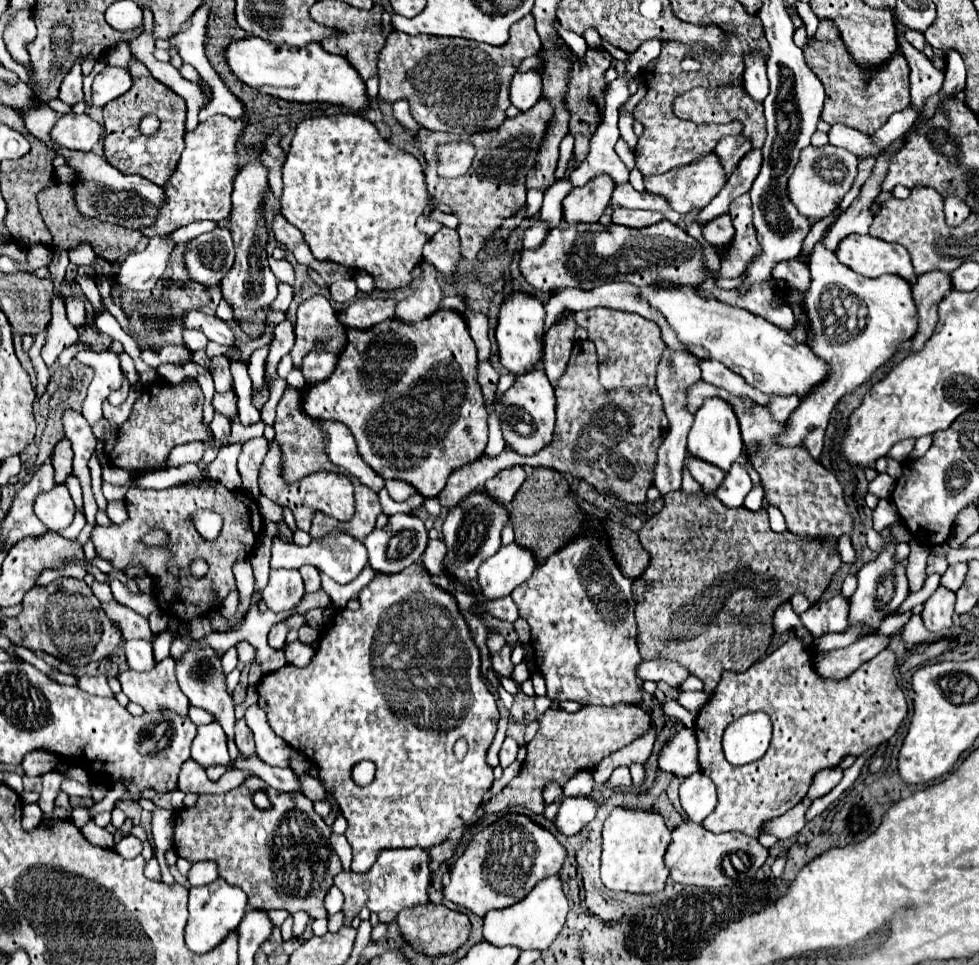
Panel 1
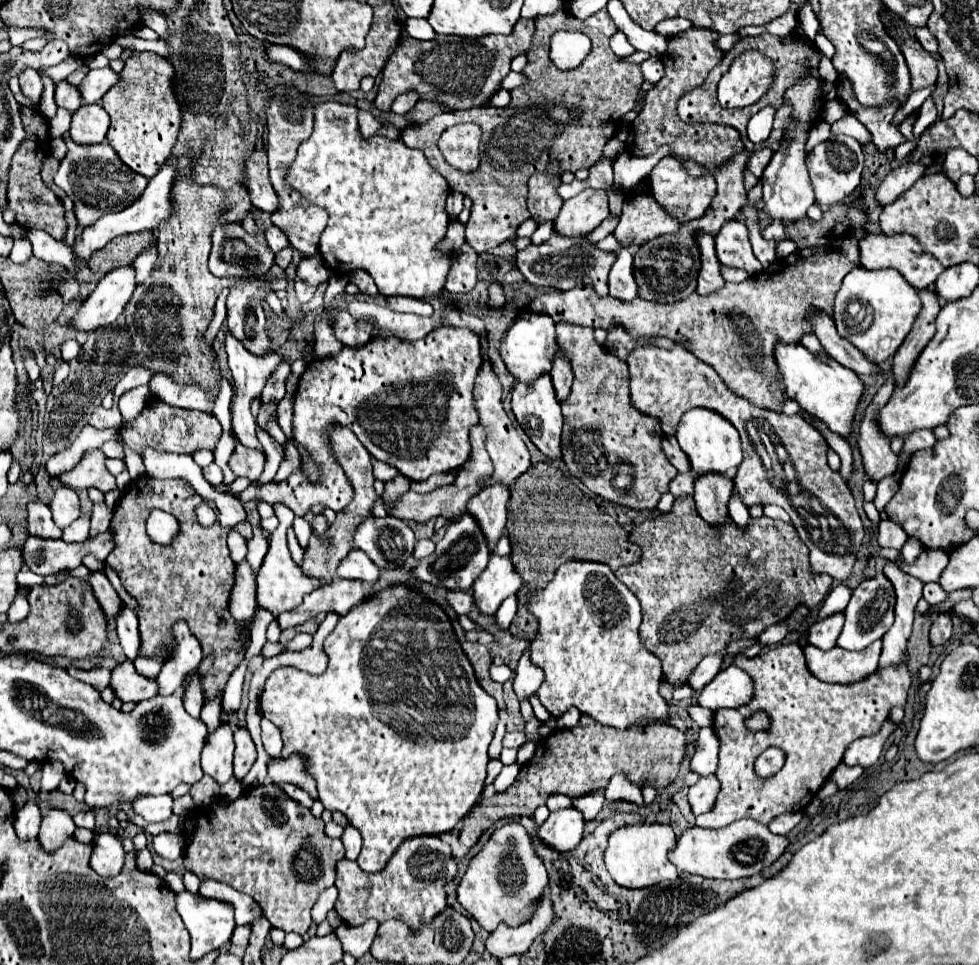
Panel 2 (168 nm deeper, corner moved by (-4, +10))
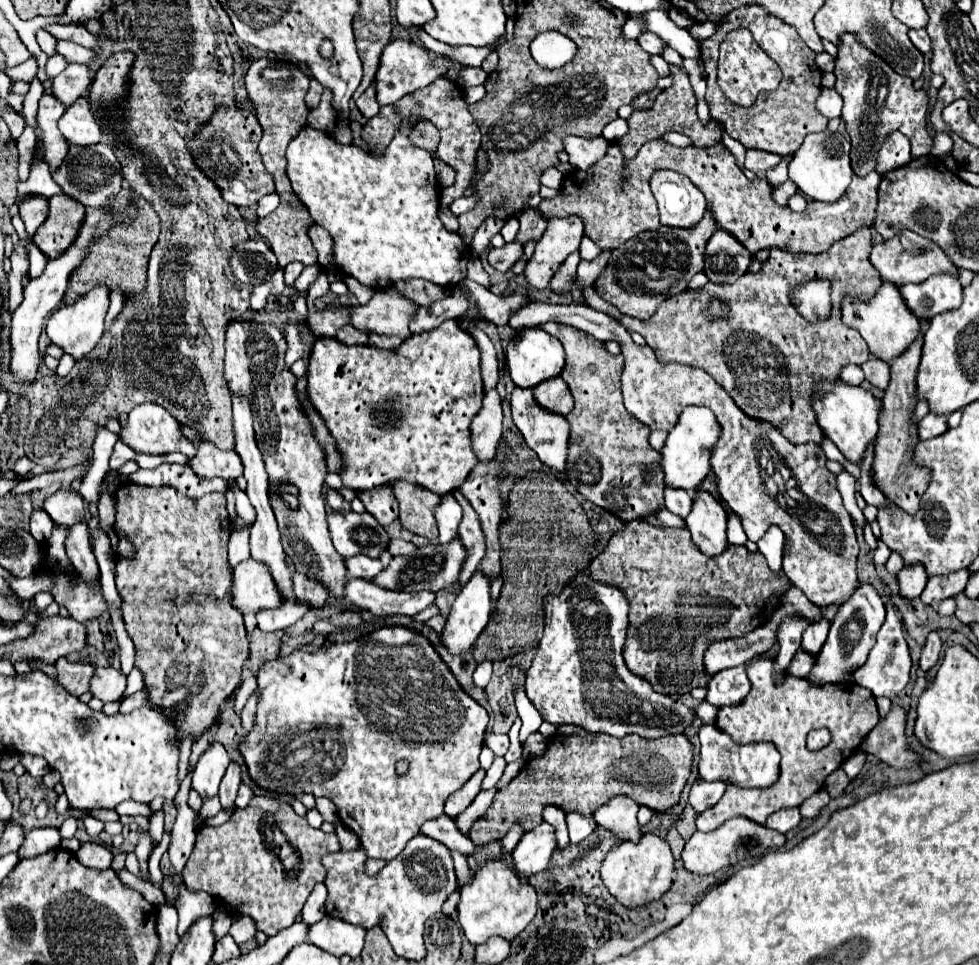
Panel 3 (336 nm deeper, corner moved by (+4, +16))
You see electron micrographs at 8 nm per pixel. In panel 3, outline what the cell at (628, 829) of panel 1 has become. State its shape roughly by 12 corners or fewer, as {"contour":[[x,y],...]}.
{"contour":[[665,840],[619,842],[601,866],[609,894],[641,908],[669,890]]}

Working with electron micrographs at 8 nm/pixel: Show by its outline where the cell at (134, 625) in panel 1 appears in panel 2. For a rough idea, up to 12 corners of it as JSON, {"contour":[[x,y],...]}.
{"contour":[[93,572],[89,584],[103,612],[115,618],[123,600],[103,572]]}

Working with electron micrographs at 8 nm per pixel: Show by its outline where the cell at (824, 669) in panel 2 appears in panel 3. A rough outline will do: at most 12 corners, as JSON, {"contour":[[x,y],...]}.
{"contour":[[803,650],[793,656],[787,672],[805,678],[815,666],[815,656]]}

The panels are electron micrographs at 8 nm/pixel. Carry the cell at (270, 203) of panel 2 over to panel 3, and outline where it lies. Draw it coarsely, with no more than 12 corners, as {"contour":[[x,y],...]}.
{"contour":[[217,108],[191,140],[227,204],[275,192],[251,110]]}

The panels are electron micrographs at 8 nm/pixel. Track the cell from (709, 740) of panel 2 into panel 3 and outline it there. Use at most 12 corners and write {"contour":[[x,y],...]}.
{"contour":[[701,726],[699,776],[769,788],[779,752],[769,742],[735,744]]}

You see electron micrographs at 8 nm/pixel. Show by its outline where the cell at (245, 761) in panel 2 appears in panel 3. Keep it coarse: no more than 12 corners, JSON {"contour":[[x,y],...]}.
{"contour":[[229,764],[219,800],[223,810],[235,808],[235,796],[241,784],[239,766]]}

